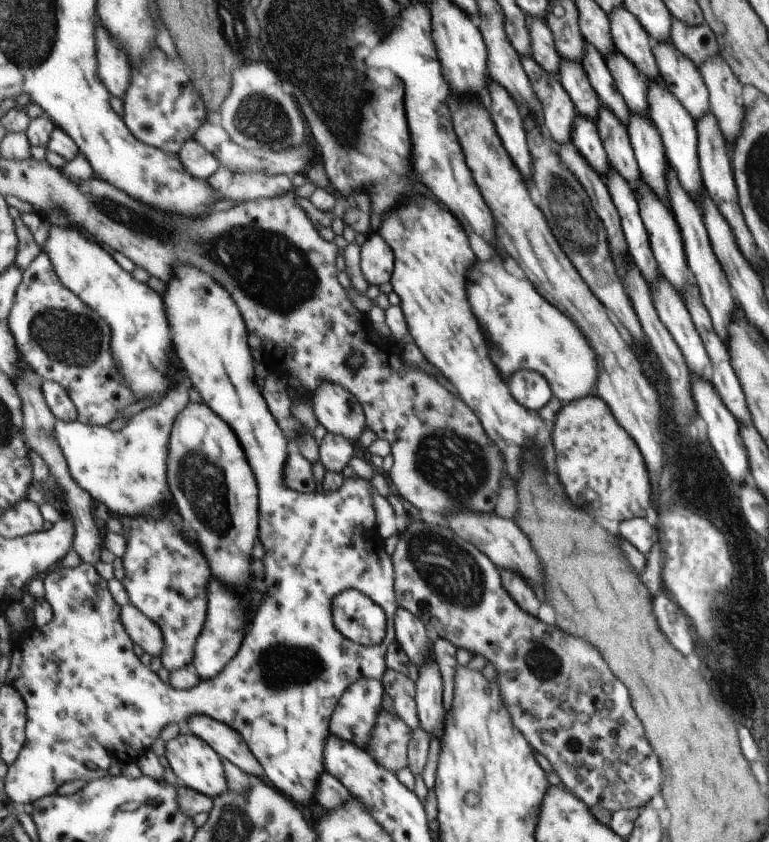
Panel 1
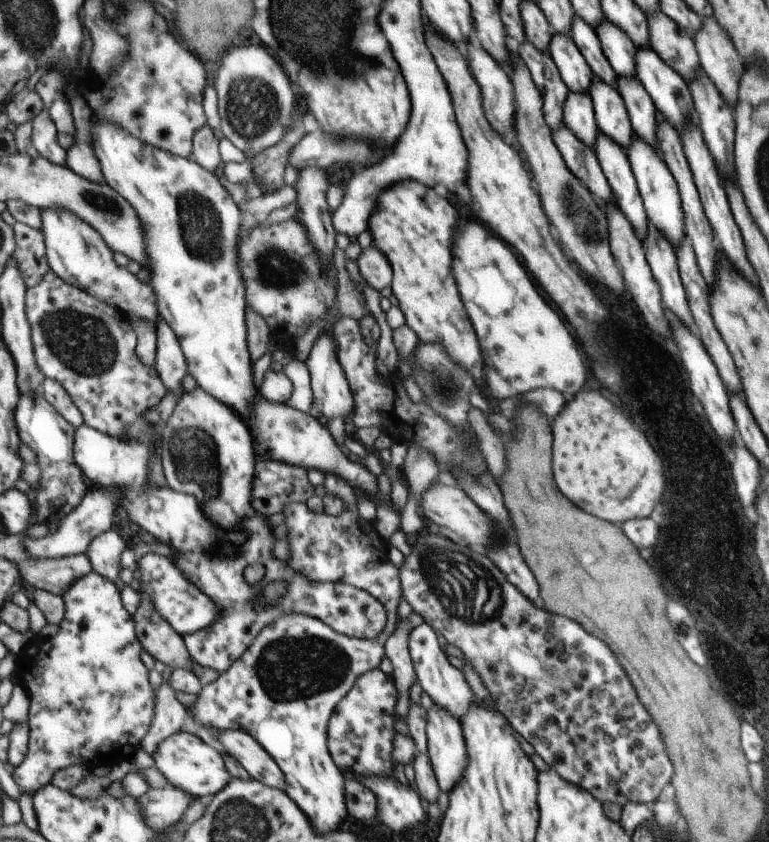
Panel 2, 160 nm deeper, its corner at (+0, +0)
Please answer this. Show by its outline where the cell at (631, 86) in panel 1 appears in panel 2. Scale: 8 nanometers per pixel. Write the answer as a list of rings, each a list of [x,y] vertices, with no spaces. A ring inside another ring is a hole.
[[[603,18],[594,28],[601,50],[617,75],[634,76],[636,46],[618,26]]]

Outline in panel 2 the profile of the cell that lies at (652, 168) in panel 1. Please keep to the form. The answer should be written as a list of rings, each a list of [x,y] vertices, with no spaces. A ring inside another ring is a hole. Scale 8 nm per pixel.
[[[616,75],[616,89],[623,99],[632,132],[643,142],[657,148],[655,105],[635,76]]]

